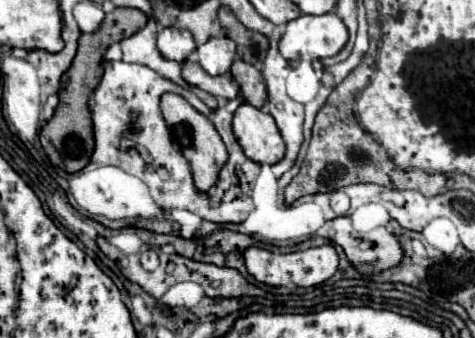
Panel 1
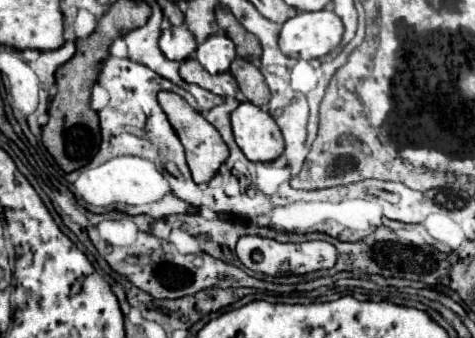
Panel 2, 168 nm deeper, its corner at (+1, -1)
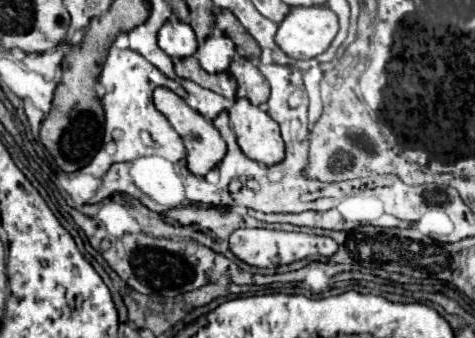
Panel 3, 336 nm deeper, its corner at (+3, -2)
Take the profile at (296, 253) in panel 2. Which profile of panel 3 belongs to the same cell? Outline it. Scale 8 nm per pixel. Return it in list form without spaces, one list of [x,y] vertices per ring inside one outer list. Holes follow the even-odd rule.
[[[239,228],[231,234],[229,246],[237,258],[251,266],[259,268],[277,268],[283,264],[291,264],[295,260],[303,260],[307,256],[333,256],[337,252],[337,242],[329,236],[303,234],[303,232],[285,232],[285,230],[269,230],[269,228]]]

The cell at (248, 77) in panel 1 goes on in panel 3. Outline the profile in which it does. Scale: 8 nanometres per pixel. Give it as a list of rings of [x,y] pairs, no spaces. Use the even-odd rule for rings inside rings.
[[[235,56],[231,66],[229,66],[229,72],[235,76],[237,84],[247,92],[247,98],[249,98],[251,104],[261,106],[261,104],[267,102],[269,84],[267,84],[265,76],[259,72],[259,68],[253,66],[247,58]]]

